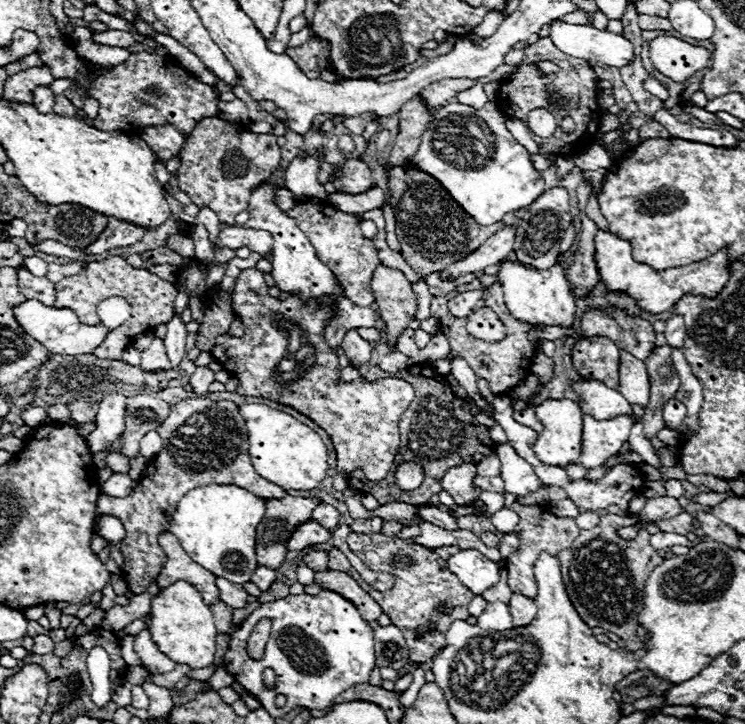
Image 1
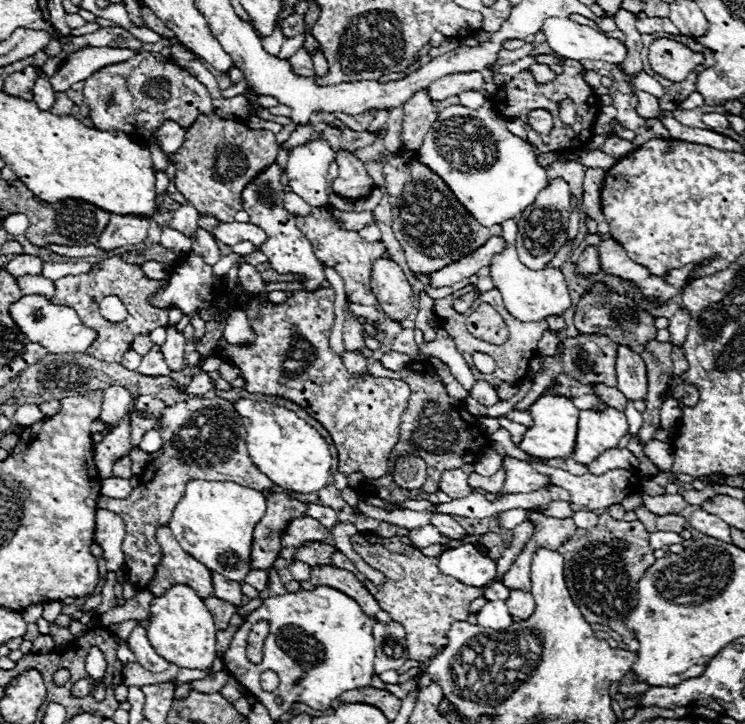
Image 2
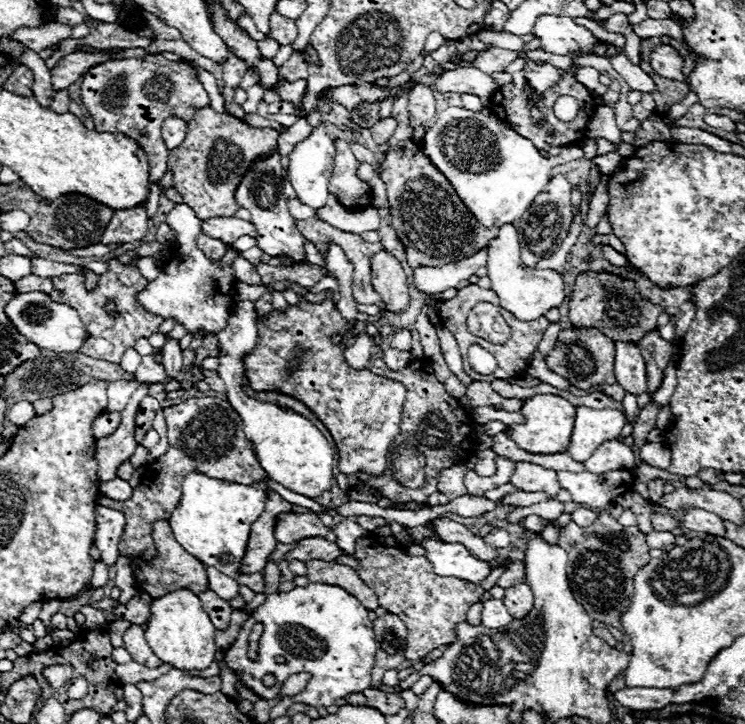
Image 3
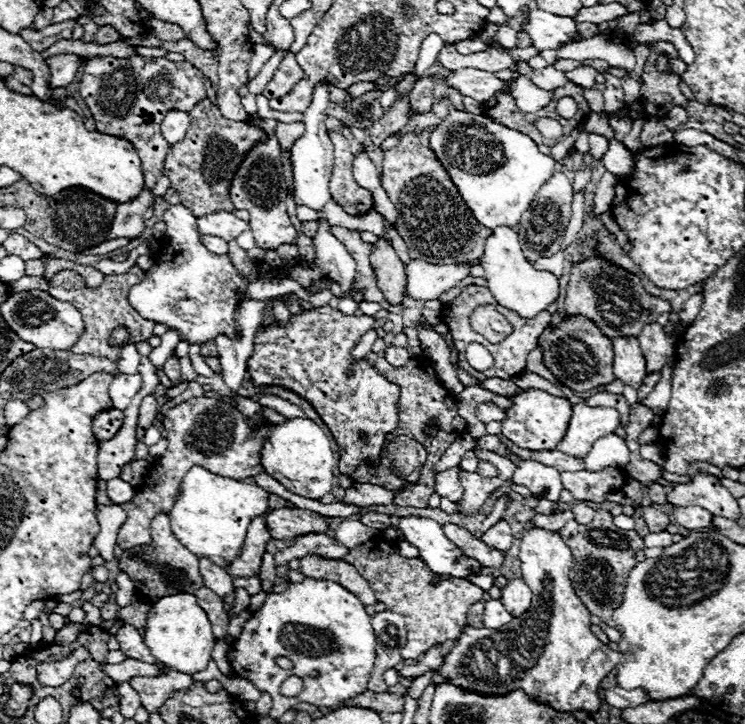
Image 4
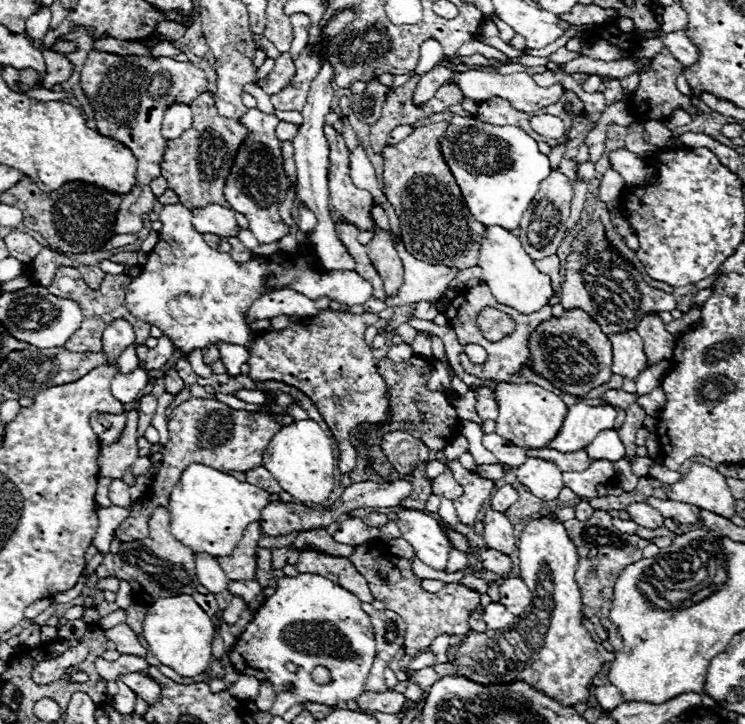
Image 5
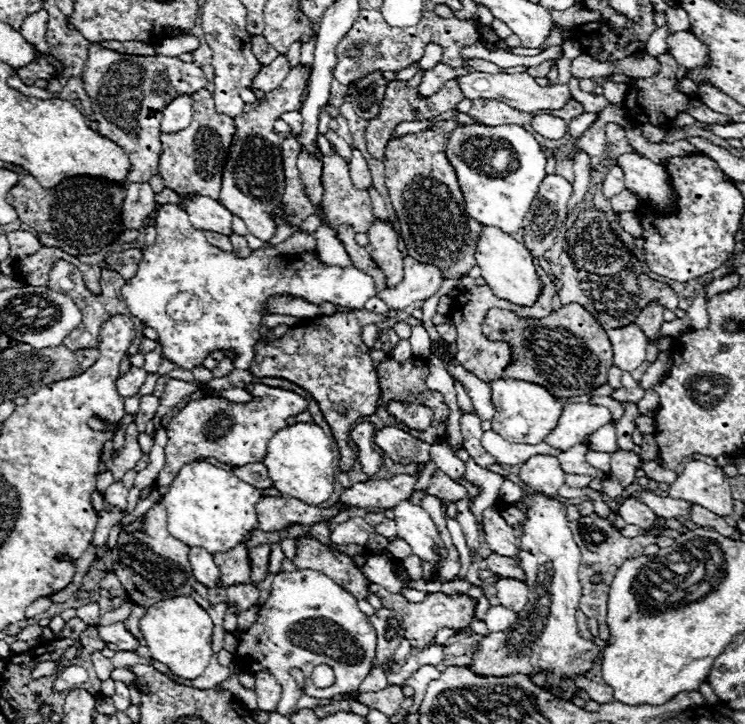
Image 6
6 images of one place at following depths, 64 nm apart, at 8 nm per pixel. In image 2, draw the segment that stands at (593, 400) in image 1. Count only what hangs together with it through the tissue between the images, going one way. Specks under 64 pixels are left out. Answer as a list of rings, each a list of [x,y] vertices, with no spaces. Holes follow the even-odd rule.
[[[592,384],[592,394],[598,396],[606,404],[606,408],[618,408],[622,412],[628,402],[626,396],[618,388],[606,388],[604,384]]]

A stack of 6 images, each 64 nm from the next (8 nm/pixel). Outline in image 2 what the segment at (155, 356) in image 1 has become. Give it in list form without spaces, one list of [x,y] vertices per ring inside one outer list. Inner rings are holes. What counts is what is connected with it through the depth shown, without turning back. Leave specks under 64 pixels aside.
[[[152,344],[150,352],[142,356],[142,364],[138,368],[140,374],[144,376],[166,376],[170,374],[170,368],[162,356],[162,348],[158,344]]]

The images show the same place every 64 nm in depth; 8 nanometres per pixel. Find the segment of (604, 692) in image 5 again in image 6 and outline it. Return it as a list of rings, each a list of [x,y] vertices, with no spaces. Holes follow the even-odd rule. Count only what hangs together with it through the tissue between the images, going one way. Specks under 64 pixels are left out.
[[[582,676],[576,680],[576,684],[578,684],[578,688],[582,688],[584,692],[588,692],[588,696],[590,696],[594,702],[598,702],[598,704],[614,702],[614,690],[612,690],[610,686],[606,686],[606,684],[596,684],[596,682],[592,682],[592,680],[588,680],[588,678],[582,678]]]

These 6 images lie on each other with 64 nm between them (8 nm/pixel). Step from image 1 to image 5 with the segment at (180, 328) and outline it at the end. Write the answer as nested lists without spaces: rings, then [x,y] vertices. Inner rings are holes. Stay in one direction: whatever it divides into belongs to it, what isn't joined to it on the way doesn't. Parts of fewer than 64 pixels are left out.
[[[172,366],[170,370],[166,370],[166,378],[164,378],[164,384],[166,384],[166,392],[172,392],[172,394],[178,394],[186,384],[182,382],[182,378],[178,376],[178,370],[176,366]]]

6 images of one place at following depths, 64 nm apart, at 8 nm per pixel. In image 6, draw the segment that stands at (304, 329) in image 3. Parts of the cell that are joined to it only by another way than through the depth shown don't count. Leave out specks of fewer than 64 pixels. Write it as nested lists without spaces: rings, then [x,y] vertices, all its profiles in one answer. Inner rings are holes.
[[[364,308],[356,312],[316,316],[292,326],[282,338],[260,340],[256,344],[254,360],[250,362],[250,372],[256,378],[284,378],[304,388],[318,402],[338,442],[342,472],[348,472],[356,462],[356,454],[348,446],[350,430],[358,424],[358,420],[368,418],[378,410],[380,384],[370,348],[362,342],[362,328],[382,320],[386,320],[384,314],[374,314]]]

